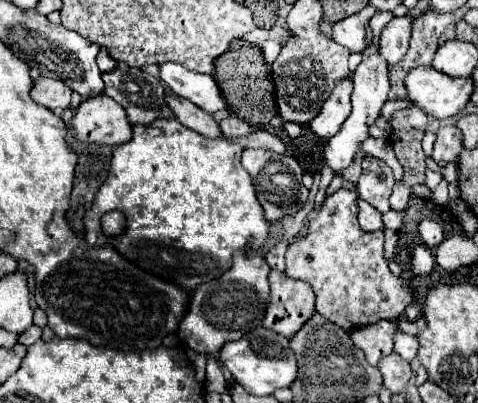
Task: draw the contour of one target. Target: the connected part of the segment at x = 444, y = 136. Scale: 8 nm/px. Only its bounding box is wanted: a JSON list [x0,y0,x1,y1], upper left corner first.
[432,126,462,164]

